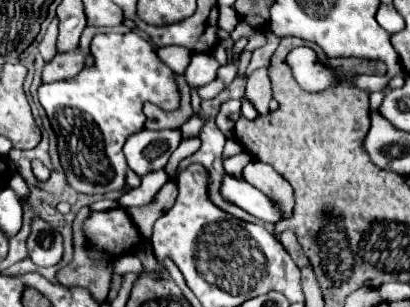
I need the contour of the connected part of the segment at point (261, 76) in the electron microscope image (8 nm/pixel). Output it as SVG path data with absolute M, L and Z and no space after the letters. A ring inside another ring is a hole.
M267 68L255 70L247 78L247 88L245 88L245 100L253 104L253 108L263 116L269 112L269 100L271 100L271 84L267 78Z

